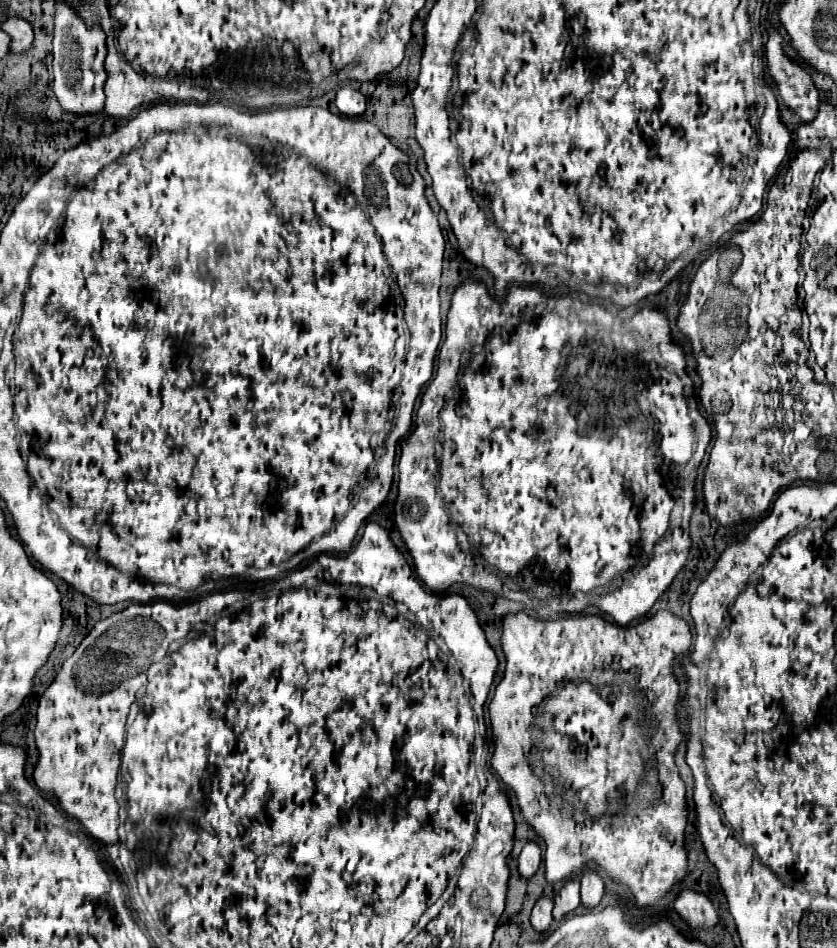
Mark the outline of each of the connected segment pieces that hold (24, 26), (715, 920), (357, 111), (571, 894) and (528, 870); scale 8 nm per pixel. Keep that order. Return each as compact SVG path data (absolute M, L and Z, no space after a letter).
M13 16L3 24L3 30L11 36L11 52L21 54L21 52L27 52L33 46L35 32L33 32L33 26L27 20Z
M683 890L675 900L675 910L693 930L713 930L719 924L719 914L705 894Z
M341 88L337 92L335 104L337 104L339 112L345 116L361 116L365 112L365 96L351 88Z
M567 882L555 896L555 908L553 908L553 918L561 922L565 916L573 914L579 906L579 882Z
M533 842L525 844L525 848L521 850L521 854L519 854L517 860L519 860L519 876L523 880L529 880L537 872L539 862L541 862L541 850L539 850L539 846L533 844Z

